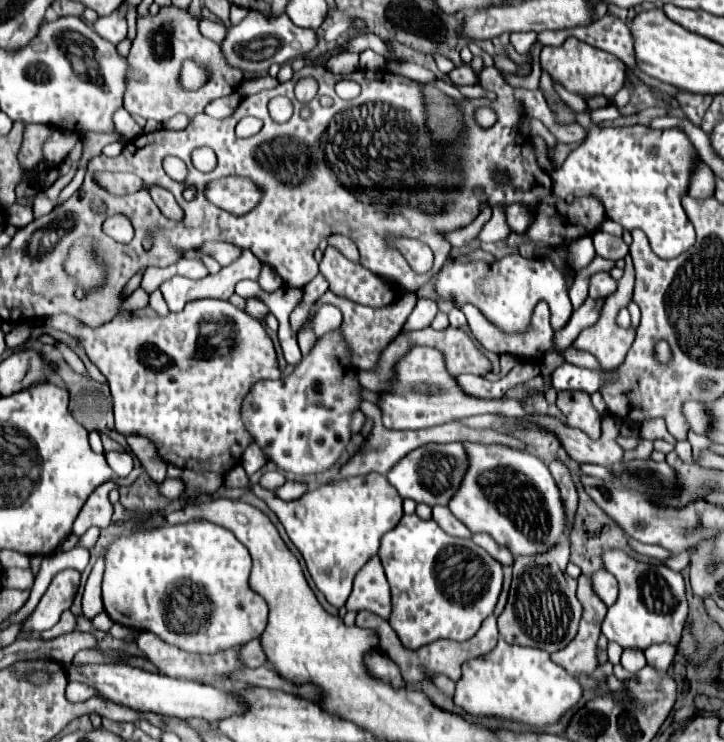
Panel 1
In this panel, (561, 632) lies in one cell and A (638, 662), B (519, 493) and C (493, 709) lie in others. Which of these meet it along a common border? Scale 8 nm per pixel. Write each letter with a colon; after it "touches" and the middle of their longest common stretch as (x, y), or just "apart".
A: apart
B: touches (544, 552)
C: touches (526, 645)

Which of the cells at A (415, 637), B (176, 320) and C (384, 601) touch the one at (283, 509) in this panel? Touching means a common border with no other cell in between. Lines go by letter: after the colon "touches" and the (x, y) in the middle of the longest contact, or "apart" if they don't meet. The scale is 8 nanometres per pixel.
A: touches (386, 532)
B: touches (232, 468)
C: touches (355, 575)

